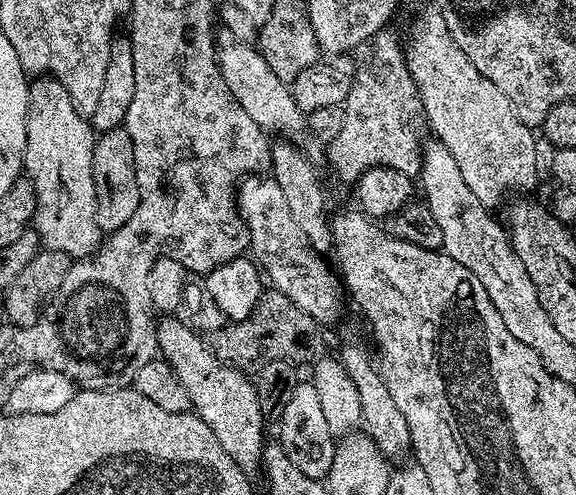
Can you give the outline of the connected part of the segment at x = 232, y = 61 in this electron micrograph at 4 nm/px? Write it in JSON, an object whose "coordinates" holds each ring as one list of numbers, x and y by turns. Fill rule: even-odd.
{"coordinates":[[220,29,217,34,217,57,221,68,221,76,225,76,225,85,228,86,229,92,233,92,233,100,237,100,237,104,241,104,242,110,260,128,275,136,291,136,287,134,299,133,302,135,304,133,305,114,304,111,297,108,297,104,291,95,290,85,283,82,281,76,277,76,277,72,273,72,273,68,269,68,269,64,265,64,265,56,261,56,258,48,250,42,237,40,237,36,233,36,233,32]]}

